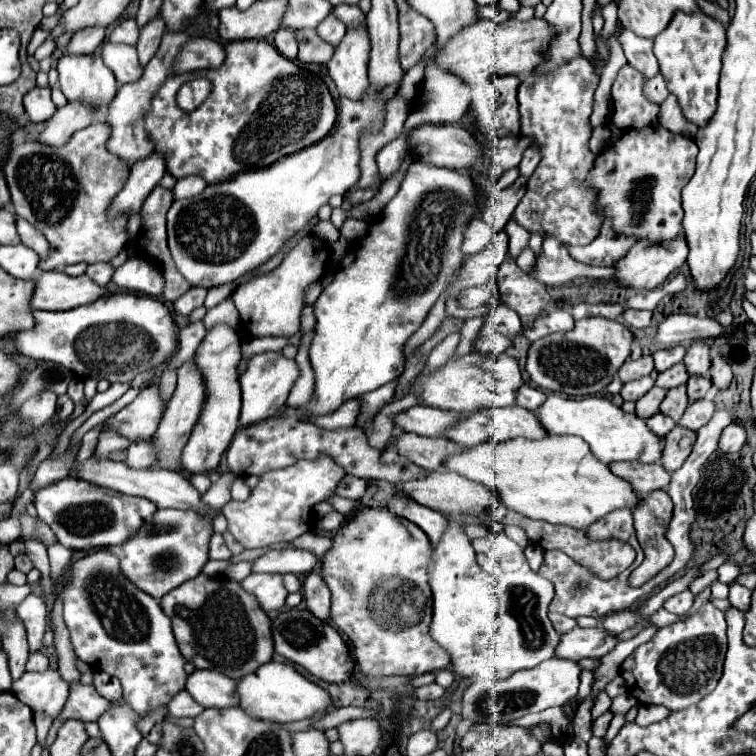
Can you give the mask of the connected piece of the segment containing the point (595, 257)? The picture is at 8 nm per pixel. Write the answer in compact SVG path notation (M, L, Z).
M604 220L600 234L594 242L590 242L584 248L568 248L570 256L578 262L584 262L588 266L616 266L624 254L634 246L638 238L632 234L618 234L612 230L612 220Z

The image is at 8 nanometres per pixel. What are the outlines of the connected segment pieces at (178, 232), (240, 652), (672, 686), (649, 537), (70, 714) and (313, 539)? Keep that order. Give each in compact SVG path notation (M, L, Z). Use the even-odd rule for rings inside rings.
M374 86L368 88L368 98L364 102L352 102L348 98L340 100L338 110L338 126L332 128L332 134L322 138L320 142L274 162L262 170L248 170L232 176L226 182L208 184L202 194L192 198L182 198L172 204L168 210L168 246L176 268L180 274L192 284L202 288L212 288L220 284L228 284L244 276L246 272L266 264L278 250L300 232L320 210L320 206L328 204L334 194L346 194L360 178L360 148L358 136L360 130L378 130L384 120L384 102L378 100L378 92Z
M198 574L176 590L170 590L160 600L160 606L172 620L174 638L182 656L196 668L210 668L238 680L272 658L270 618L258 600L234 580Z
M706 602L702 608L698 608L694 614L690 614L686 620L674 622L670 626L660 628L654 638L642 646L638 646L622 664L620 674L626 680L628 690L636 696L640 704L662 704L670 710L684 710L696 702L700 702L706 694L710 694L720 676L722 676L722 664L726 654L726 620L724 612L716 610L710 602Z
M654 490L648 496L644 496L636 510L634 510L634 526L636 526L636 534L638 534L638 542L644 550L644 562L630 574L630 584L632 586L640 586L646 582L646 578L650 578L652 574L656 574L660 568L664 568L670 560L672 560L672 546L666 542L664 538L664 530L668 526L668 518L672 518L672 500L668 498L668 494L664 490Z
M76 682L70 686L70 696L68 696L68 702L64 706L64 710L60 712L60 716L54 720L52 728L50 728L50 734L46 738L46 746L48 748L52 742L54 742L54 736L56 736L56 730L58 726L64 722L64 720L82 720L82 722L98 722L98 718L110 710L110 702L106 698L102 698L94 686L84 686L82 682Z
M306 532L306 534L302 534L300 538L294 540L294 546L306 548L306 550L310 550L312 554L316 554L318 560L320 560L320 562L318 562L318 568L322 568L322 558L324 558L326 552L330 550L332 540L330 540L328 536L316 536L316 534L312 534L312 532Z

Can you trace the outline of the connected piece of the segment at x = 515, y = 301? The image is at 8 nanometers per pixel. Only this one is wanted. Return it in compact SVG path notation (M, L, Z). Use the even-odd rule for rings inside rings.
M504 260L502 264L500 264L500 268L498 268L498 272L496 272L496 284L498 284L498 290L500 290L500 298L502 298L502 302L508 306L508 308L512 308L514 312L518 312L520 314L520 318L534 318L534 316L538 316L540 312L544 312L546 308L548 308L548 304L550 304L550 294L548 294L548 290L544 288L544 284L542 282L538 282L538 280L532 280L530 276L526 276L518 266L516 266L516 262L514 260ZM502 280L510 280L510 284L508 284L508 290L506 290L506 294L504 294L504 298L502 298Z

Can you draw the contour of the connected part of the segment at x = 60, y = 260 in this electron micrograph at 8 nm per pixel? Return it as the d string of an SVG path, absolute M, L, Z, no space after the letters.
M96 122L72 134L72 138L62 146L48 146L42 144L40 140L20 140L16 136L12 136L6 142L8 154L2 160L2 172L12 194L14 210L20 218L28 222L46 222L40 226L50 242L50 258L40 262L40 270L64 268L68 264L78 264L78 262L84 264L112 262L112 258L116 258L124 250L128 242L128 230L126 230L128 218L126 214L108 218L108 208L116 198L116 194L122 190L124 182L128 180L130 168L126 166L124 160L120 160L120 156L108 152L106 148L108 138L110 138L110 126L106 122Z

